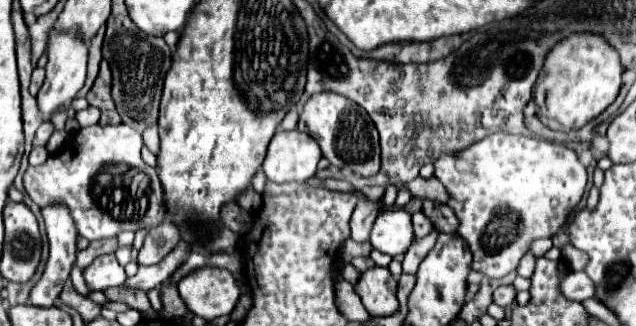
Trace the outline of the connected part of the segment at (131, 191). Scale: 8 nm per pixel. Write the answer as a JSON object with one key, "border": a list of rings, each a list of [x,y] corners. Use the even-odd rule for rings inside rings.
{"border":[[[128,124],[118,126],[88,126],[80,128],[70,142],[62,148],[60,154],[50,156],[42,166],[28,168],[24,174],[24,188],[28,196],[40,206],[50,204],[62,204],[70,210],[72,220],[76,224],[76,230],[86,240],[102,240],[102,238],[114,238],[116,234],[124,230],[150,230],[156,228],[166,212],[164,212],[164,198],[162,198],[162,184],[158,180],[158,174],[154,168],[144,164],[140,158],[142,148],[142,134],[134,130]]]}

